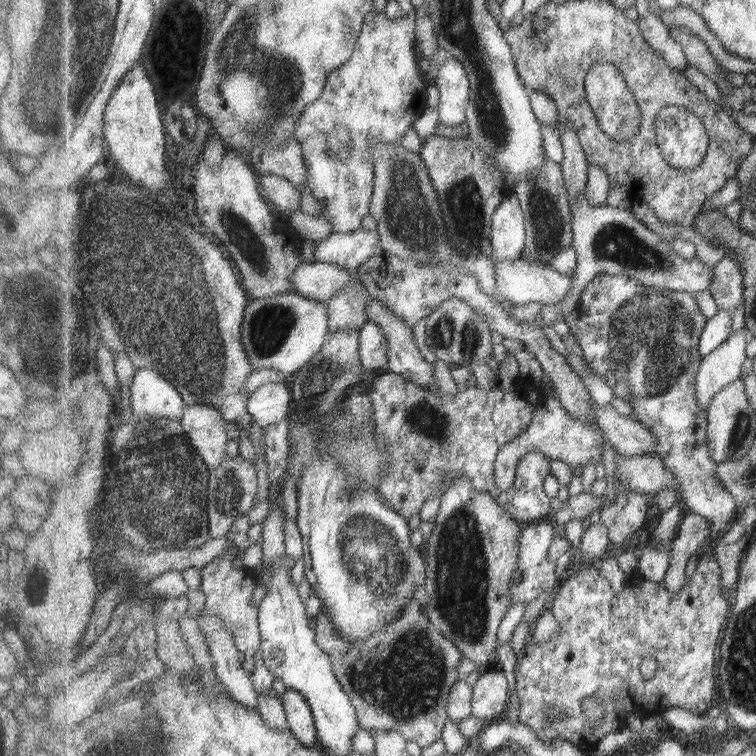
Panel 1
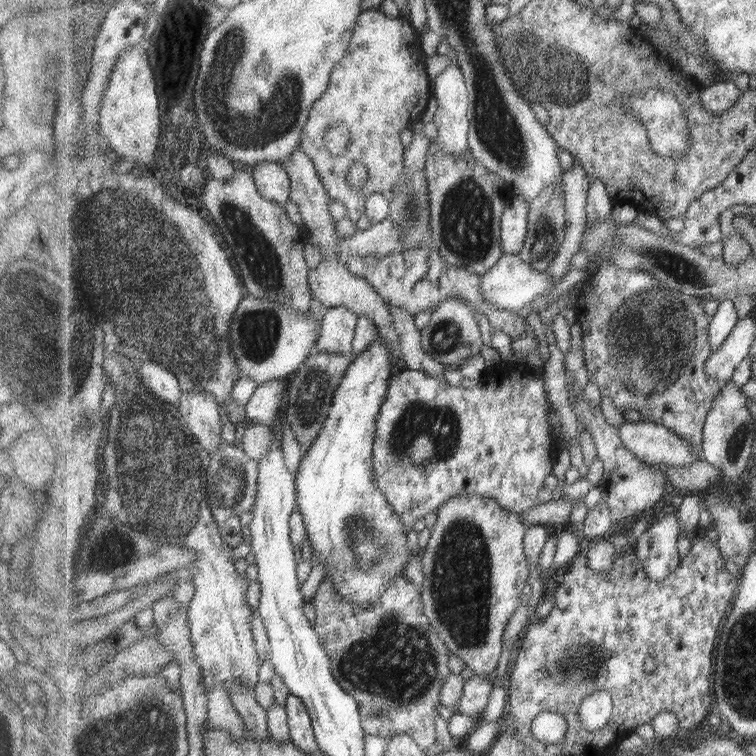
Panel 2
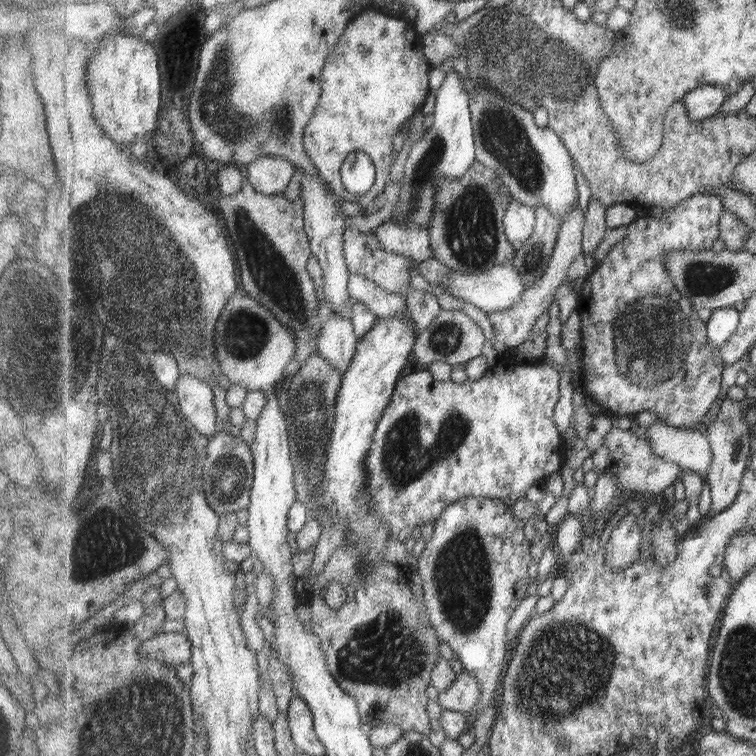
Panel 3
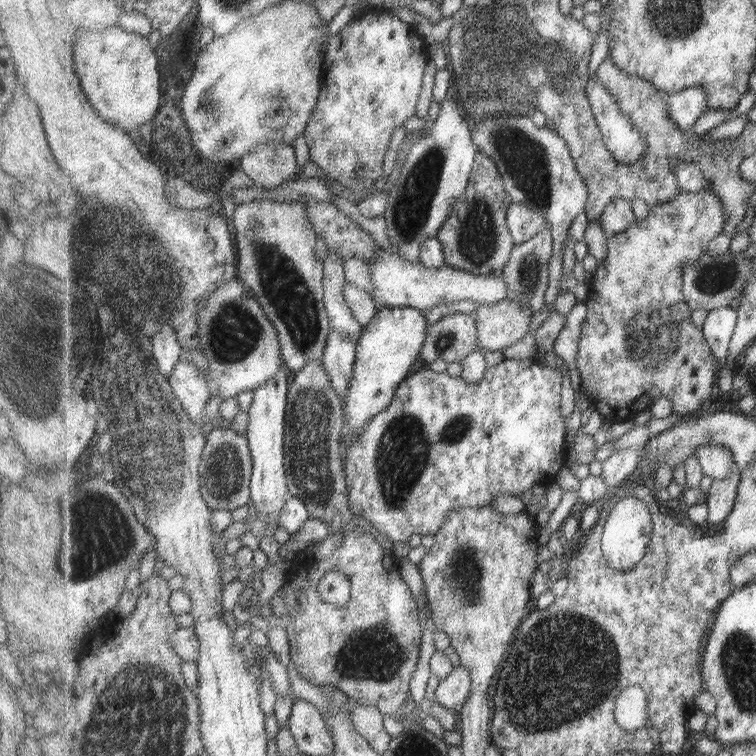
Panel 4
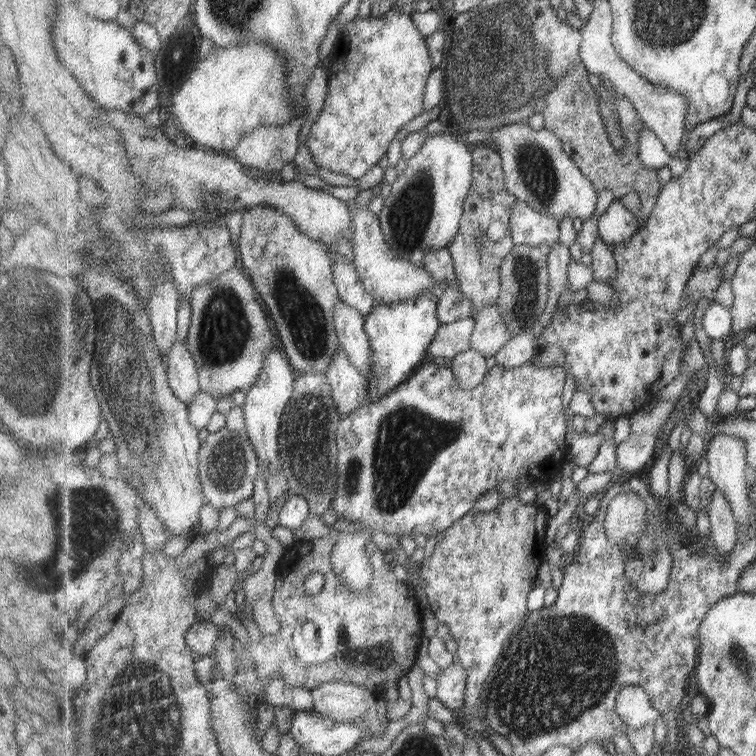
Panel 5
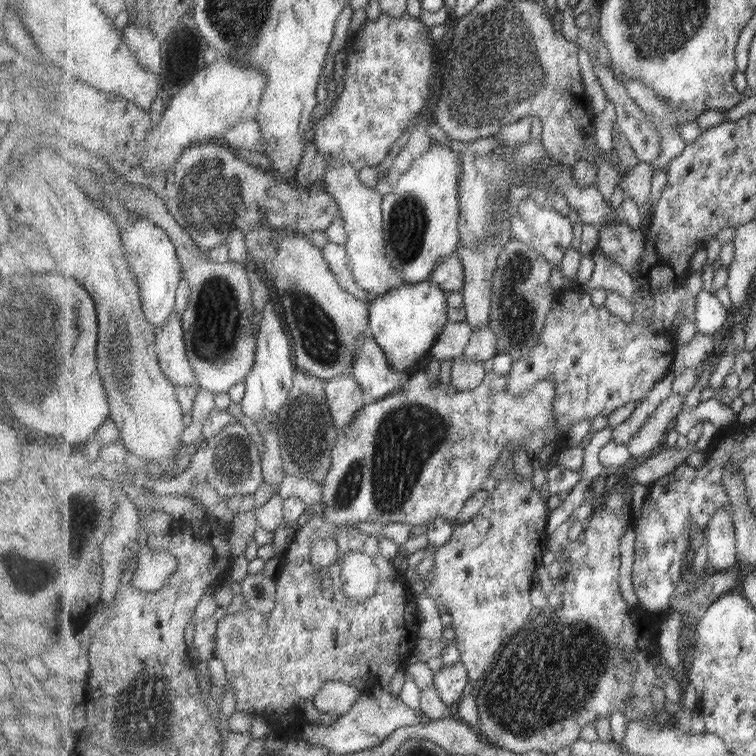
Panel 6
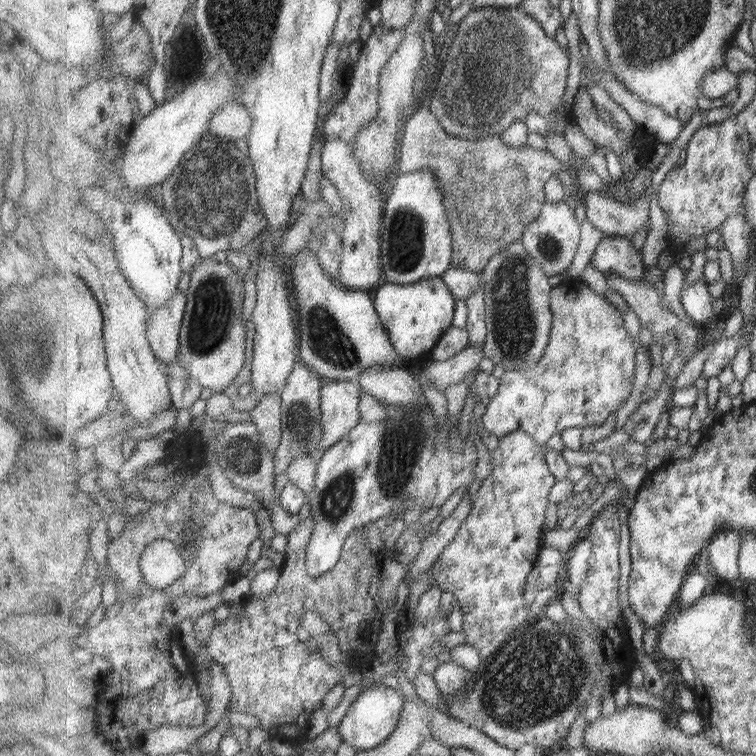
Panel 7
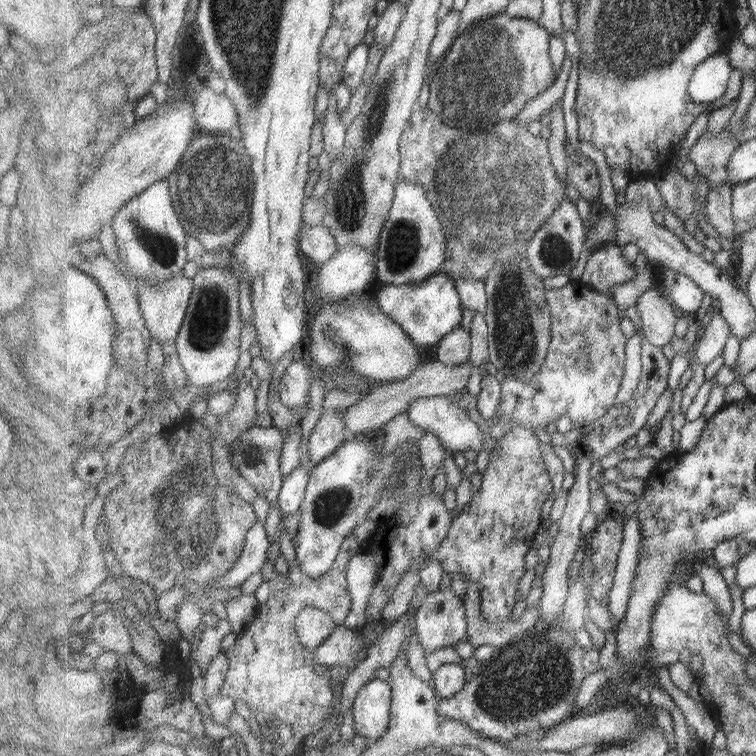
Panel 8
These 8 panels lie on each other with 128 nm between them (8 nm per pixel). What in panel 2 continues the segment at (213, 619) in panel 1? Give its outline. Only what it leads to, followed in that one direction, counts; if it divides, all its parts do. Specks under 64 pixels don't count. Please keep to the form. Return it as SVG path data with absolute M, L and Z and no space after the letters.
M237 684L231 688L230 698L237 713L241 715L247 726L249 737L257 742L267 742L269 732L267 731L267 709L263 708L255 698L254 686L243 686Z

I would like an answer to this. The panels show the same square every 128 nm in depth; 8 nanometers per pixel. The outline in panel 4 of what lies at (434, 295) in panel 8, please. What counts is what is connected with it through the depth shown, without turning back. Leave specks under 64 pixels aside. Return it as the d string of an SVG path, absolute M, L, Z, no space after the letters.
M385 306L379 308L375 318L363 328L361 340L356 344L354 376L344 396L348 428L341 440L344 446L350 446L358 432L362 432L378 414L391 406L398 386L409 376L413 364L419 360L427 340L427 330L429 322L423 310Z

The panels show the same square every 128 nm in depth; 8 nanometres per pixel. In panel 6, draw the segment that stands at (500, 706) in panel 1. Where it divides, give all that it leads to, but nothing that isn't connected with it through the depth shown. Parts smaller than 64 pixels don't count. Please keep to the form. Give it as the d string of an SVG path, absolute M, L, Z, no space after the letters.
M461 661L453 666L443 666L443 668L436 672L434 679L434 686L441 699L449 707L455 708L463 698L463 690L469 682L469 672L467 666Z

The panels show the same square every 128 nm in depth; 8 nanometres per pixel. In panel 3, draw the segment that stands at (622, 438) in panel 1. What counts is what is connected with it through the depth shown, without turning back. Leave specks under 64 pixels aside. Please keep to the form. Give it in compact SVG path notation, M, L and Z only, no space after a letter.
M657 421L640 437L650 440L654 452L667 462L678 462L682 471L697 472L705 477L711 468L711 443L703 432L675 428Z

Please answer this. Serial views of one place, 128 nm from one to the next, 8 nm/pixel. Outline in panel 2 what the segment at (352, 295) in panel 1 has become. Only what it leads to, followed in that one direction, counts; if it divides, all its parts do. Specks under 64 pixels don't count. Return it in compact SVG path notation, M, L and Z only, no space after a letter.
M337 306L326 309L321 321L316 351L354 354L359 315L348 308Z

